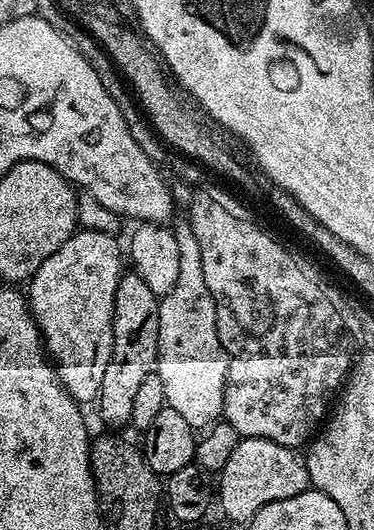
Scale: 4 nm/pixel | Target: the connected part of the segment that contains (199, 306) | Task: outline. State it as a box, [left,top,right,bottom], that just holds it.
[155,222,229,429]

